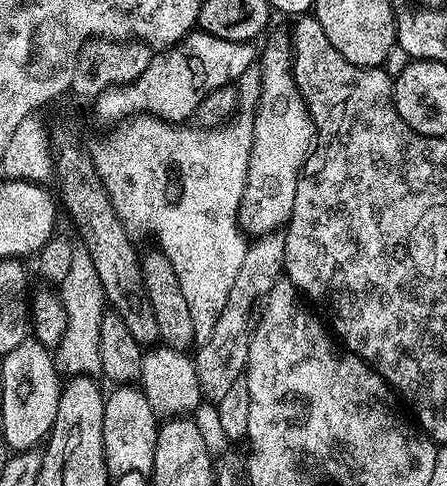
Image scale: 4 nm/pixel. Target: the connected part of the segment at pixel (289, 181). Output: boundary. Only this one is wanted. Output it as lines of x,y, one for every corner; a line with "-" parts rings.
286,31
276,36
266,37
267,45
261,48
261,55
257,63
261,70
261,98
254,105
253,115
253,148
249,154
249,170
245,178
245,194
241,198
239,207
239,226
248,237
264,236
270,232
278,232
291,219
293,198
297,194
299,173
303,170
303,163
310,156
317,131
311,121
311,115
306,102
297,90
297,82
291,73
291,38

